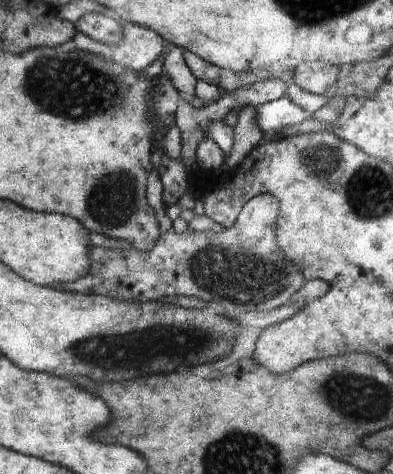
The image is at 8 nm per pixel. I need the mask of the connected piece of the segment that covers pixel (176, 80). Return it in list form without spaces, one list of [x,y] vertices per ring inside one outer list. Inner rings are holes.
[[[167,45],[167,49],[160,56],[163,58],[163,73],[169,77],[171,84],[179,92],[179,98],[188,104],[195,99],[195,84],[197,78],[190,72],[184,60],[184,50],[174,45]]]

